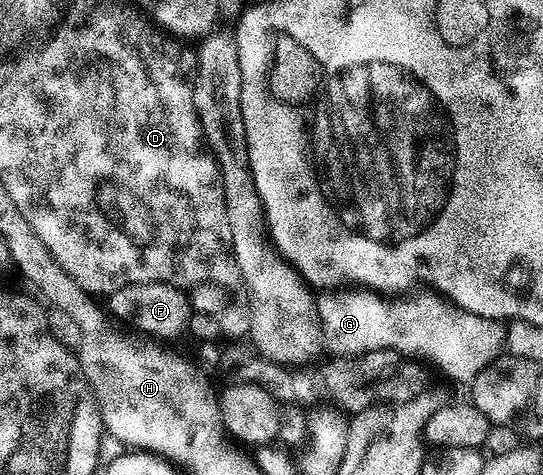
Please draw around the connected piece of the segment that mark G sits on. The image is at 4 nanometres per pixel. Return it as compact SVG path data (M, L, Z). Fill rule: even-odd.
M339 290L318 297L321 340L326 351L328 348L336 357L360 356L362 352L397 352L419 362L436 360L447 367L449 375L470 382L504 351L505 332L496 321L460 312L434 295L419 296L404 304L386 304L383 301L386 299L378 295L367 294L363 300L362 294L359 290Z

